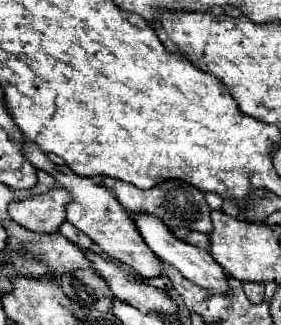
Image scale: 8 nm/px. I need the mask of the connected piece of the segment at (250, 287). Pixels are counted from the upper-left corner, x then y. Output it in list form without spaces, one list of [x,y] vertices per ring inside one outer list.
[[[243,283],[243,289],[253,303],[259,303],[265,299],[265,285],[261,283]]]

